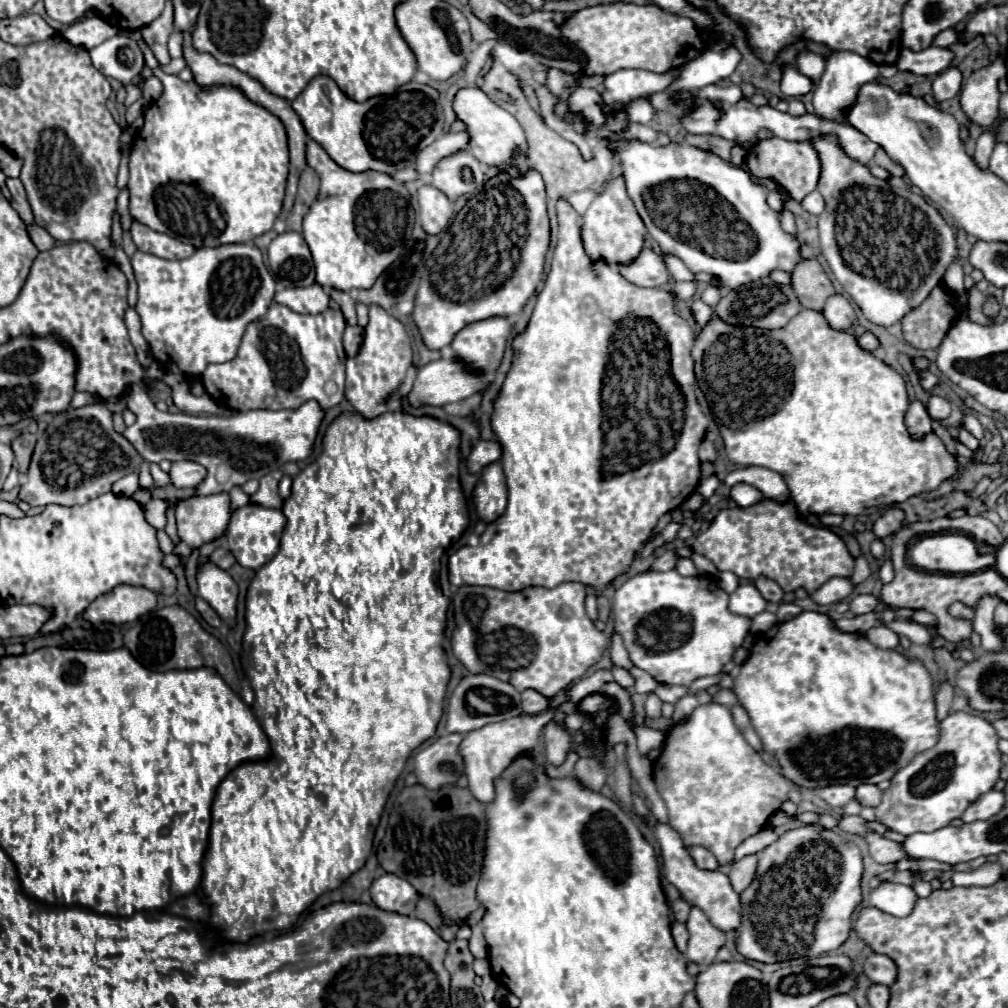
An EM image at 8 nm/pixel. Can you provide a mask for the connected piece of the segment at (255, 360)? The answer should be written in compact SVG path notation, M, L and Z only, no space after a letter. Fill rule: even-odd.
M272 303L268 313L252 321L242 337L238 355L222 365L208 365L202 373L202 385L206 393L222 407L232 411L250 409L286 409L298 407L308 399L316 399L324 409L338 405L344 399L344 361L342 333L346 329L344 315L334 309L326 309L318 315L300 315L280 303Z

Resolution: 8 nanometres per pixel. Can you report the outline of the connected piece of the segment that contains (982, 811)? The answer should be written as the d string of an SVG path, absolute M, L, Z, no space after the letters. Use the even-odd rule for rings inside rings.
M992 789L992 791L988 791L988 793L980 795L980 797L964 811L962 819L964 819L964 823L972 823L972 821L978 821L978 819L986 821L986 819L994 817L1002 807L1004 807L1004 791Z

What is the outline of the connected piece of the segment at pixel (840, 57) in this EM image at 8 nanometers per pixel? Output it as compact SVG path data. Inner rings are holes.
M836 51L836 53L832 53L826 59L826 71L824 71L820 83L814 87L814 97L812 97L814 115L820 117L820 119L846 123L846 111L856 103L860 87L864 83L878 81L878 77L880 77L878 65L872 63L870 59L864 59L858 53L850 53L850 51L842 51L842 53Z

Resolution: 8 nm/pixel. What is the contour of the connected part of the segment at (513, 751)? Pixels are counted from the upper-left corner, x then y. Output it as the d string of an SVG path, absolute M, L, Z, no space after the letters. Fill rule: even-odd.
M546 709L538 715L520 715L508 721L484 725L480 729L468 731L460 743L460 755L464 757L464 773L468 777L468 789L472 795L482 801L490 803L494 799L494 779L522 753L522 751L536 751L538 733L542 727L552 719L552 709Z

